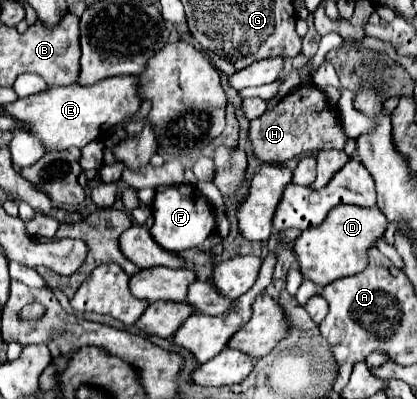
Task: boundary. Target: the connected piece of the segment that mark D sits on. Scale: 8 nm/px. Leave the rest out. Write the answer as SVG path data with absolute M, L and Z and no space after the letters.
M336 205L326 215L326 221L302 231L300 237L294 241L294 253L298 257L302 277L324 287L340 277L348 277L364 271L368 265L366 253L384 235L386 225L388 219L378 207Z

